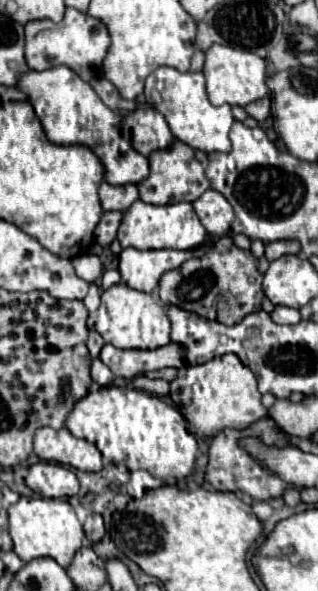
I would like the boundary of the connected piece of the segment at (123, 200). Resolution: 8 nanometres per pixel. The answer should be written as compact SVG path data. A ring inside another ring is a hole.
M102 182L98 188L100 202L104 210L120 210L124 212L134 200L138 200L138 188L136 184L124 184L124 186L112 186L108 182Z

